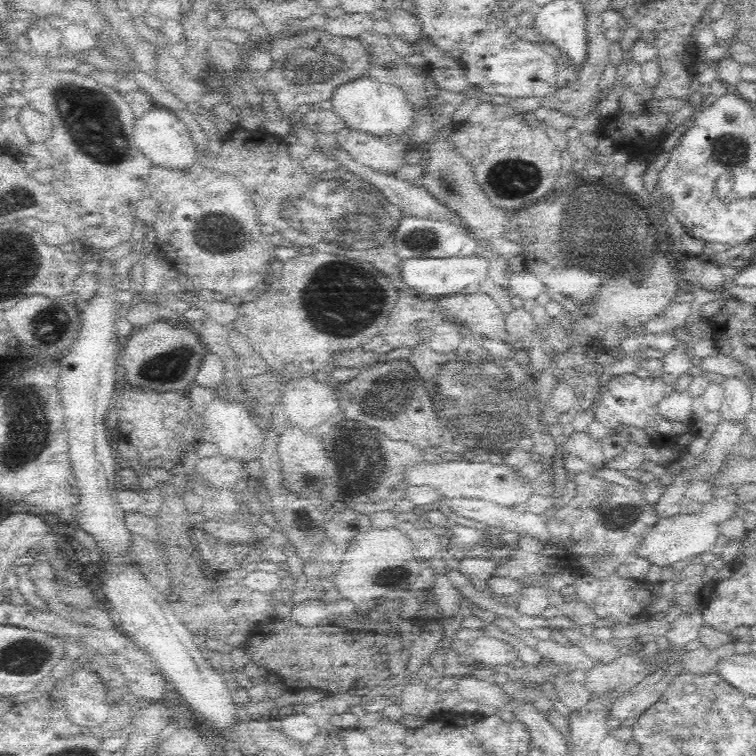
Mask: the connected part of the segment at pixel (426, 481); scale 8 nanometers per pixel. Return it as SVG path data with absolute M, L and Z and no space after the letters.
M458 458L456 461L443 461L440 464L419 464L408 469L406 484L428 485L441 494L448 494L448 498L490 498L498 500L502 506L514 506L526 502L534 490L532 484L520 476L516 467L507 464L492 464L492 462L472 462L465 458Z

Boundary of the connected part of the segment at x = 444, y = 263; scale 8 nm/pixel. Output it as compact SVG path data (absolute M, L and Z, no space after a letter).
M479 251L474 252L472 256L456 256L450 258L411 258L401 262L402 279L406 285L412 289L412 294L423 298L442 298L450 294L458 294L458 290L464 290L466 286L474 282L484 283L489 279L490 260L482 256Z

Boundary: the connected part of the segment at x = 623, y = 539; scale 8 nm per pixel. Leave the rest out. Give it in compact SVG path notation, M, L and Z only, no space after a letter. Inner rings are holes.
M593 471L575 475L574 481L577 486L576 494L567 505L553 511L553 517L558 520L564 520L572 526L571 546L575 554L586 556L592 548L600 548L600 546L607 548L613 554L611 559L606 559L605 561L596 561L595 563L592 563L592 561L580 561L581 572L593 574L600 578L617 572L623 576L645 580L644 576L648 573L651 564L646 559L634 555L634 548L646 536L646 532L650 532L652 526L660 518L652 508L652 505L646 504L644 492L638 488L630 489L620 484L609 483L604 479L599 479L594 476ZM598 494L605 496L607 503L594 511L588 507L588 502L592 496L598 496ZM626 506L632 506L632 514L616 514L618 508L626 508Z

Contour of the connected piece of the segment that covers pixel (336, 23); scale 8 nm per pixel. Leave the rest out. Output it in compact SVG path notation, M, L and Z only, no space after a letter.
M346 12L336 18L327 18L322 26L322 31L329 35L344 38L356 38L362 32L373 30L375 28L375 19L373 15L367 13Z

